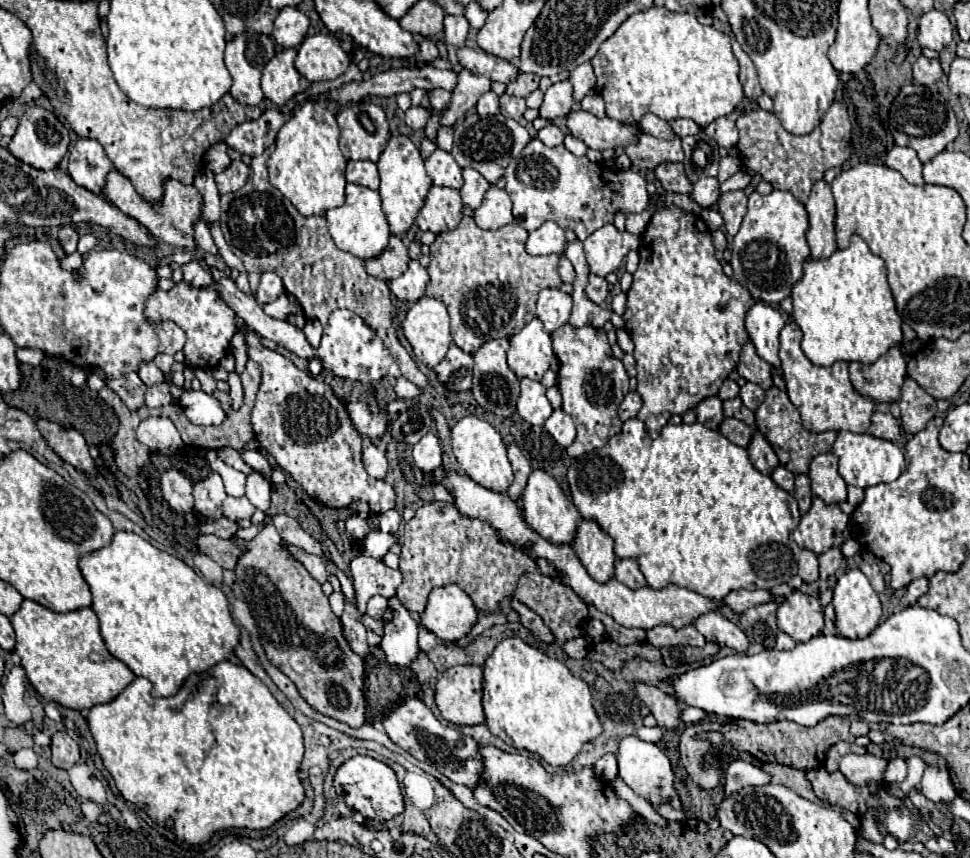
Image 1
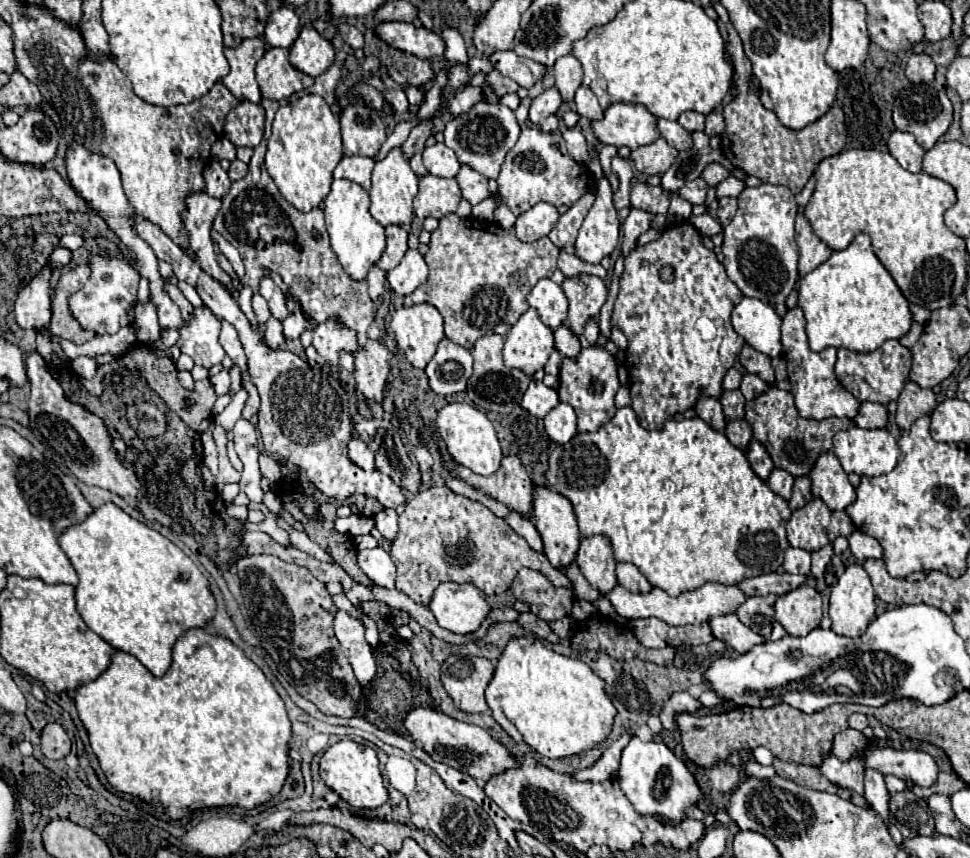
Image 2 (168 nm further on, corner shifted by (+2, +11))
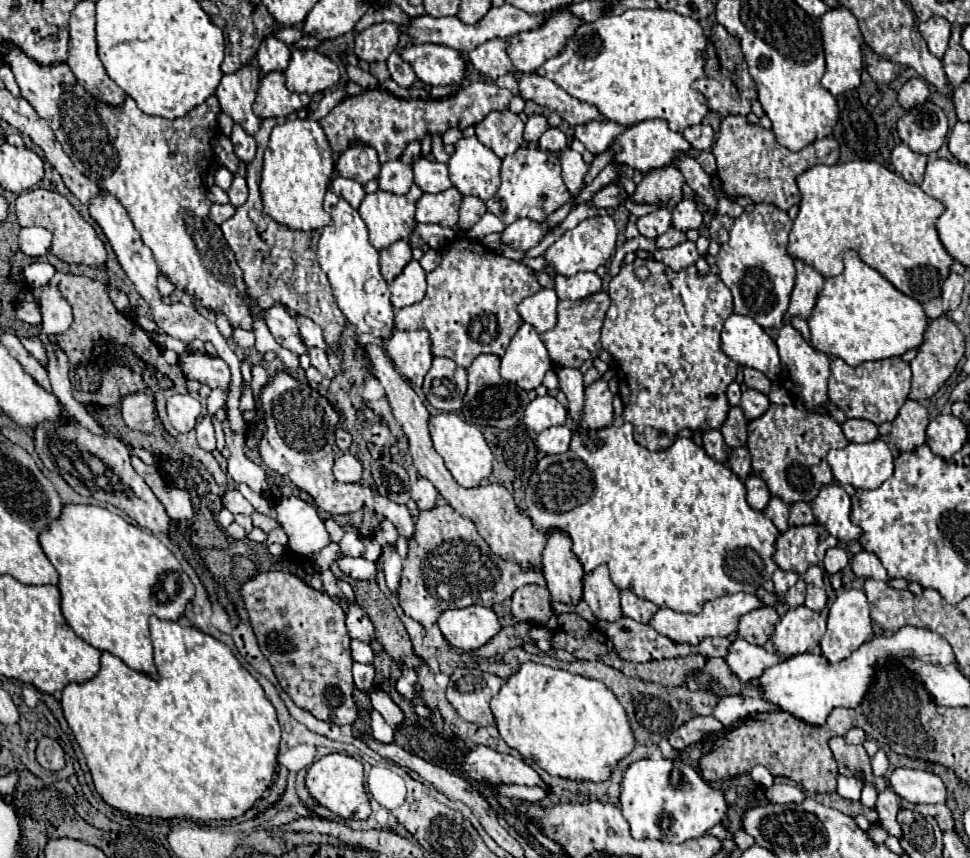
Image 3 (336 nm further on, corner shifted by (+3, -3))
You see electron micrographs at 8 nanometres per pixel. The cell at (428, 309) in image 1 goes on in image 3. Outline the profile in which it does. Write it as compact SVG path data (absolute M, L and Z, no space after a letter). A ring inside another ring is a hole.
M425 329L393 331L393 337L387 341L387 355L411 385L421 387L433 359L429 333Z

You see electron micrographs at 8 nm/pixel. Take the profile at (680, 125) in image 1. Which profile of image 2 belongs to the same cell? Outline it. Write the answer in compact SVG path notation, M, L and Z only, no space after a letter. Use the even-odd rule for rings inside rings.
M684 111L678 117L678 123L686 129L686 131L702 131L704 129L704 115L702 113L694 113L694 111Z

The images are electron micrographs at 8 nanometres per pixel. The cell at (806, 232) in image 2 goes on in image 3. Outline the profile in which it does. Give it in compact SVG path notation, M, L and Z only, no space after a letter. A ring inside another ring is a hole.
M799 259L795 261L795 269L797 269L797 279L795 279L795 289L791 293L791 305L789 305L787 313L791 317L809 319L825 279L813 267L805 265Z

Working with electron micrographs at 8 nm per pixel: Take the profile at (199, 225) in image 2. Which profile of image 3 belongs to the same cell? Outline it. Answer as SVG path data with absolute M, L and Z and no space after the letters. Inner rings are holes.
M213 203L211 211L209 211L211 221L215 221L217 225L221 225L223 221L227 221L233 215L235 215L235 207L233 205L217 205L217 203Z

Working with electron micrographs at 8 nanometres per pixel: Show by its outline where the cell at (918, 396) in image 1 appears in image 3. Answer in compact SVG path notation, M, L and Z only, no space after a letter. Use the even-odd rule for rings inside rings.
M907 399L893 421L891 443L899 451L913 451L925 443L925 429L929 423L927 409L913 399Z

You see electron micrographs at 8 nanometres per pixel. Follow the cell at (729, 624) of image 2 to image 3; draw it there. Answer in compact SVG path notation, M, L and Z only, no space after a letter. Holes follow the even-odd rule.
M737 637L731 647L729 647L729 655L725 657L727 665L731 667L731 671L741 679L743 685L751 685L753 679L761 677L765 669L781 663L785 657L781 655L771 655L767 653L763 647L751 645L745 639Z

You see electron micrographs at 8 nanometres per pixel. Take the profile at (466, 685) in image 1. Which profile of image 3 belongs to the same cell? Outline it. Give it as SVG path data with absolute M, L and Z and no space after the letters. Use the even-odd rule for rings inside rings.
M455 669L447 687L447 699L457 713L475 725L493 725L493 713L489 709L493 691L503 687L503 679L481 669Z

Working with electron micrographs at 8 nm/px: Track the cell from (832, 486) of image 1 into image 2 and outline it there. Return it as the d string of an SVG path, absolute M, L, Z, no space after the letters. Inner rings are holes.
M832 451L818 455L818 461L810 471L810 479L812 495L820 497L832 511L846 509L856 497L854 487L848 483L848 477Z

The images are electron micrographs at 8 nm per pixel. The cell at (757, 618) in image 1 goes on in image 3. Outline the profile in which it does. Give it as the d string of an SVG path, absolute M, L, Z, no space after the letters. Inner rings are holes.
M765 605L765 607L749 611L741 617L737 635L743 637L747 643L763 645L773 635L777 621L779 621L779 617L777 617L775 609Z

